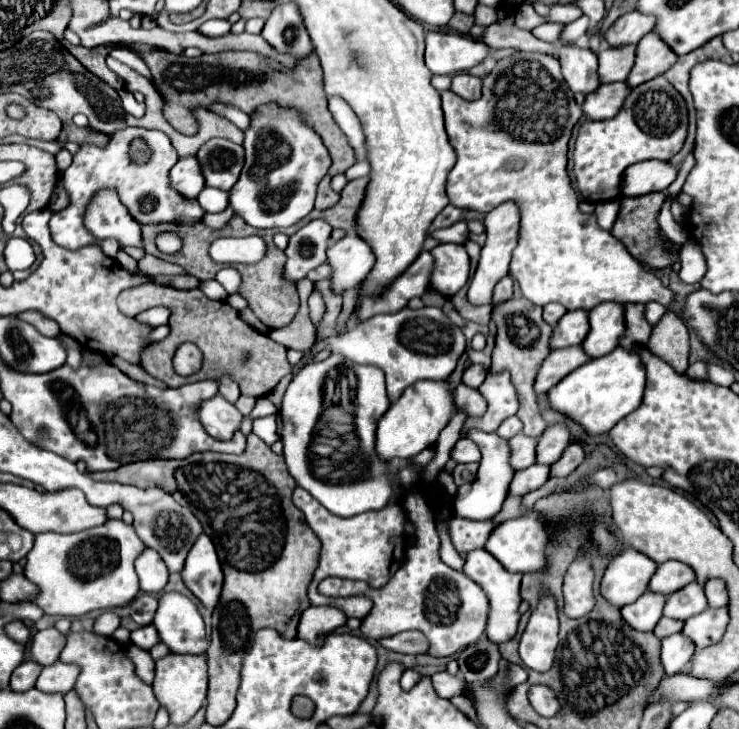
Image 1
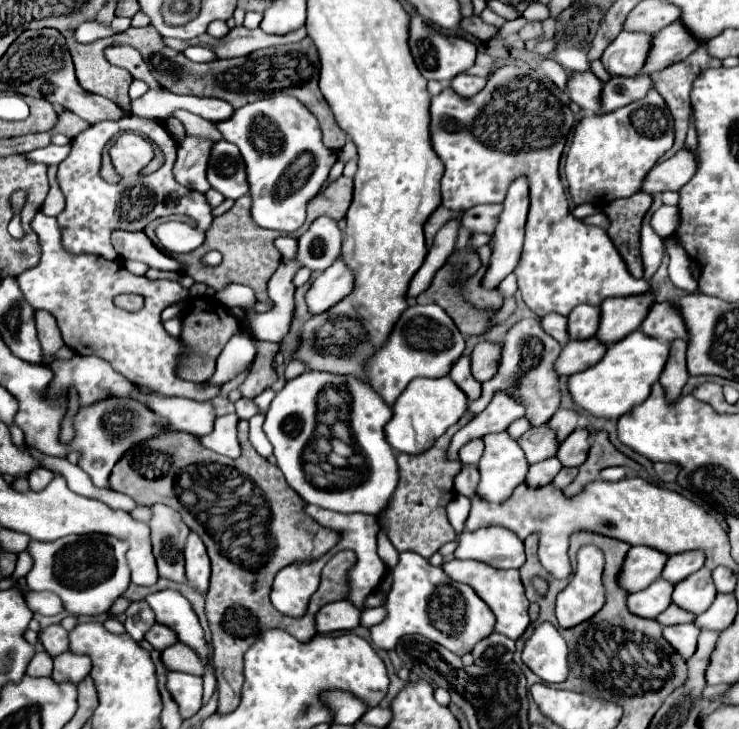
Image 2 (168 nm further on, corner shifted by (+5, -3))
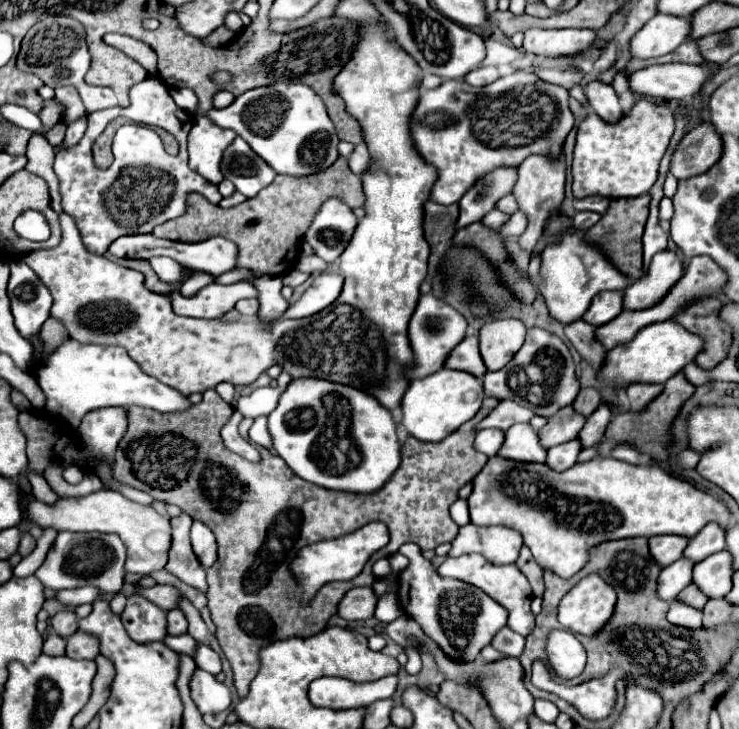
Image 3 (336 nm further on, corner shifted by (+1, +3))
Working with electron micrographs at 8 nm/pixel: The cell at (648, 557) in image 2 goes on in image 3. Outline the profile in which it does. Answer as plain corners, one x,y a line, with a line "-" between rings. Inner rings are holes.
658,535
650,539
650,553
658,565
668,567
682,557
682,551
686,549
688,541
690,539
682,539
682,535

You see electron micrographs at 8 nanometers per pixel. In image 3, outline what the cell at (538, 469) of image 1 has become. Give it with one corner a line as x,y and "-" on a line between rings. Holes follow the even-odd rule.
580,439
566,441
566,443
558,445
558,447
550,447
546,465
550,469
554,469
554,471
566,471
566,469
570,469
578,461
578,453
580,451
582,451

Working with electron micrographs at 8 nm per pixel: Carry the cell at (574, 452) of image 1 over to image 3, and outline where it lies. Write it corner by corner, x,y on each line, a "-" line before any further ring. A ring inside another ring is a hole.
602,403
586,421
586,425
582,427
578,439
582,441
582,447
592,447
596,445
596,441
600,441
604,437
604,431
606,431
606,425
610,423
612,419
612,411
606,403

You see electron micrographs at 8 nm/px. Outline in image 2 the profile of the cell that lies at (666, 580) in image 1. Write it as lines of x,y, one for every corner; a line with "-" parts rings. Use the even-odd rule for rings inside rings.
678,553
678,555
670,555
670,559
664,565
662,571
662,579
674,583
684,581
686,577
690,577
694,571
702,569
704,565
704,553

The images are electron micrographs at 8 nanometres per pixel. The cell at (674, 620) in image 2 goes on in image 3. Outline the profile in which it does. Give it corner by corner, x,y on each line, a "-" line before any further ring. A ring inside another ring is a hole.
690,583
690,585
678,595
678,599
684,601
684,603
688,603
688,605
692,605
692,607
696,607
696,609
702,609
702,607
706,605
706,601
708,601
708,597
702,595
702,591
698,589
698,585
694,585
694,583

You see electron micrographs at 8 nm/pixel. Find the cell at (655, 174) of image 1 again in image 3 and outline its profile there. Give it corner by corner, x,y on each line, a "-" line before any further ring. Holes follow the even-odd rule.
700,123
684,135
674,151
672,167
676,179
688,179
708,171
722,155
722,137
712,123

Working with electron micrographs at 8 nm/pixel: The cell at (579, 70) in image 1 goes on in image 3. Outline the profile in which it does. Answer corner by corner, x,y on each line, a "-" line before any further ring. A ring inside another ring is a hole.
590,83
590,87
584,89
590,107
594,109
594,113
598,117
602,117
606,123
616,123
618,119
622,119
624,109
620,107
618,95
614,93
614,89
606,83

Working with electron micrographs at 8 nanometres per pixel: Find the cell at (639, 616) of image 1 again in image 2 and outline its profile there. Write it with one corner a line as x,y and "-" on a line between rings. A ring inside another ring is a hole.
656,579
648,589
634,593
628,597
626,605
628,611
638,615
638,617
646,617
646,619
656,619
668,605
670,605
670,595
672,595
674,585
662,579

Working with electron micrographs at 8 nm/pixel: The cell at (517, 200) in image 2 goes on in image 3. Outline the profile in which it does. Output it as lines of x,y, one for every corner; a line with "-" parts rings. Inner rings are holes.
564,151
558,157
546,157
546,155
530,155
522,161
518,167
518,181
514,185
514,195
518,199
520,211
528,215
528,229
520,235
520,247
532,251
538,243
538,239
544,233
544,225
554,215
562,201
564,201
564,181
566,181
566,159

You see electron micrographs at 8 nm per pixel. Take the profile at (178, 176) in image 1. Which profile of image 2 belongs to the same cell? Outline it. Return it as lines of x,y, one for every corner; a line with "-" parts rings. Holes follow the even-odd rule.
186,137
178,145
174,177
180,185
186,185
188,189
194,189
200,193
206,193
210,189
206,181
206,165
208,165
208,155
212,145
214,145
212,141
194,139
194,137

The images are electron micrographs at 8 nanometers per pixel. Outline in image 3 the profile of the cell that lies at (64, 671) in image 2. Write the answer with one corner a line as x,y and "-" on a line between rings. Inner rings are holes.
76,631
70,639
68,639
68,647
66,647
66,655
70,655
72,659
94,659
98,655
98,637
94,635
86,635
84,631

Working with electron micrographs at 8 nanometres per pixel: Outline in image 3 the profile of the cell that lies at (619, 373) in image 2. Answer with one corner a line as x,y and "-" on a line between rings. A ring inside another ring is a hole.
662,321
644,327
638,335
624,345
618,345
608,351
606,365
598,371
600,379
616,389
626,387
630,383
666,383
670,377
680,373
686,363
692,363
696,355
702,351
702,337
690,333
676,321

